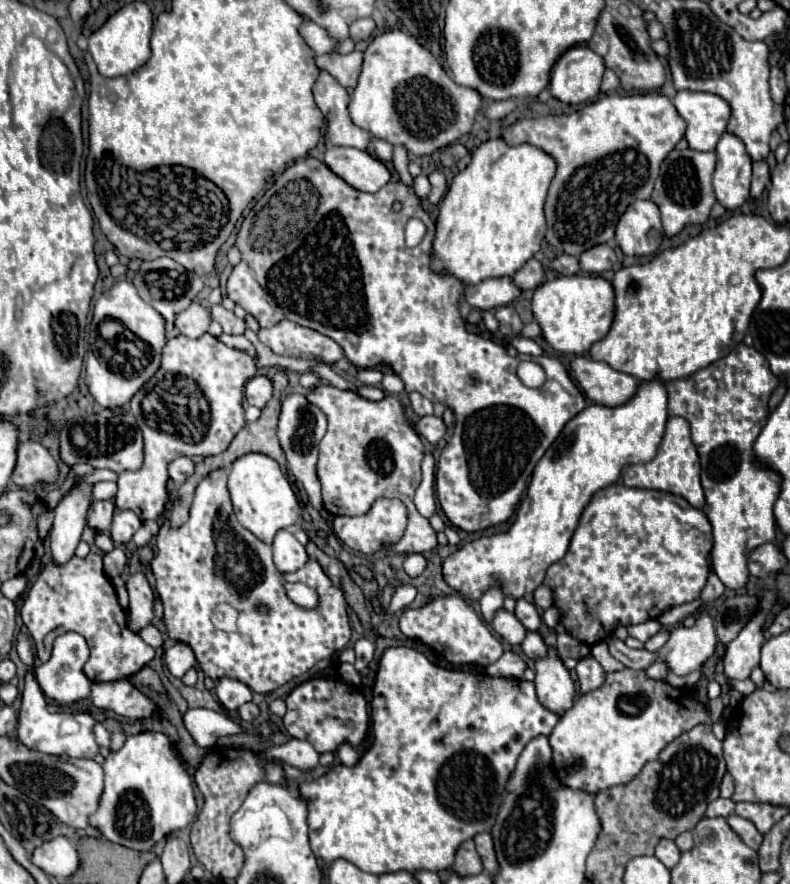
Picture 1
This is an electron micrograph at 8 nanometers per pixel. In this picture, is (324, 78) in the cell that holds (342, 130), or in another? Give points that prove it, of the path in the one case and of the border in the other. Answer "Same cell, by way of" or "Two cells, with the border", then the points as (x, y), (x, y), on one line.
Same cell, by way of (340, 102)

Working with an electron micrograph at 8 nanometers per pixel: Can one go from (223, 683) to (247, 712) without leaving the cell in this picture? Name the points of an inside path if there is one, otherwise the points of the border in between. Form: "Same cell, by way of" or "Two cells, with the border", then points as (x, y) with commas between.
Two cells, with the border (233, 713), (242, 704), (247, 704), (248, 702), (254, 701)

